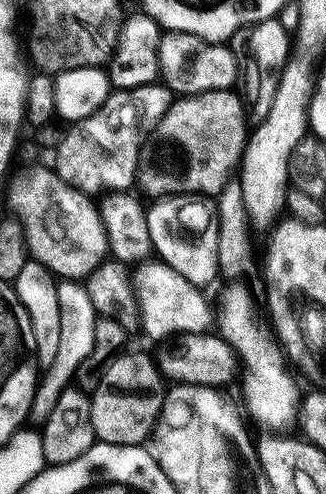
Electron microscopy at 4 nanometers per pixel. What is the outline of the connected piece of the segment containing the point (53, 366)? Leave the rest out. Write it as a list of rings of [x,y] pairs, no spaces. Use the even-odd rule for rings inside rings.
[[[63,281],[57,289],[57,305],[61,305],[61,341],[57,345],[57,357],[46,364],[42,372],[38,386],[35,388],[35,396],[31,402],[30,418],[42,421],[53,413],[53,405],[57,405],[57,397],[66,387],[72,386],[77,369],[85,357],[89,357],[95,344],[96,314],[93,309],[93,301],[89,301],[89,293],[86,286],[79,281]]]

